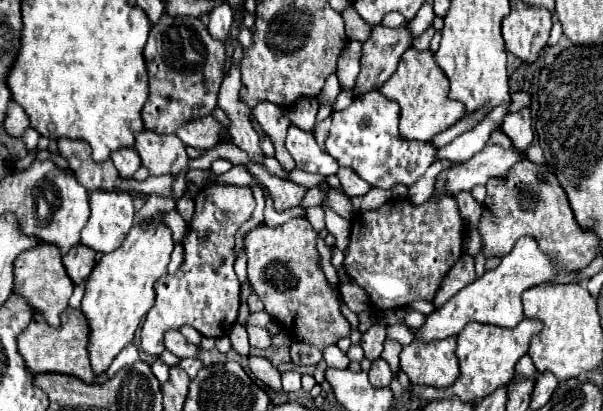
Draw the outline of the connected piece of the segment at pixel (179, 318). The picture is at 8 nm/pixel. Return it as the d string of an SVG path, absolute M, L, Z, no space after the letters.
M206 185L196 195L196 209L182 241L184 263L174 275L156 281L156 303L142 325L142 349L158 357L164 351L164 333L192 325L204 337L226 337L236 323L240 283L234 273L234 233L250 219L256 201L248 187Z

